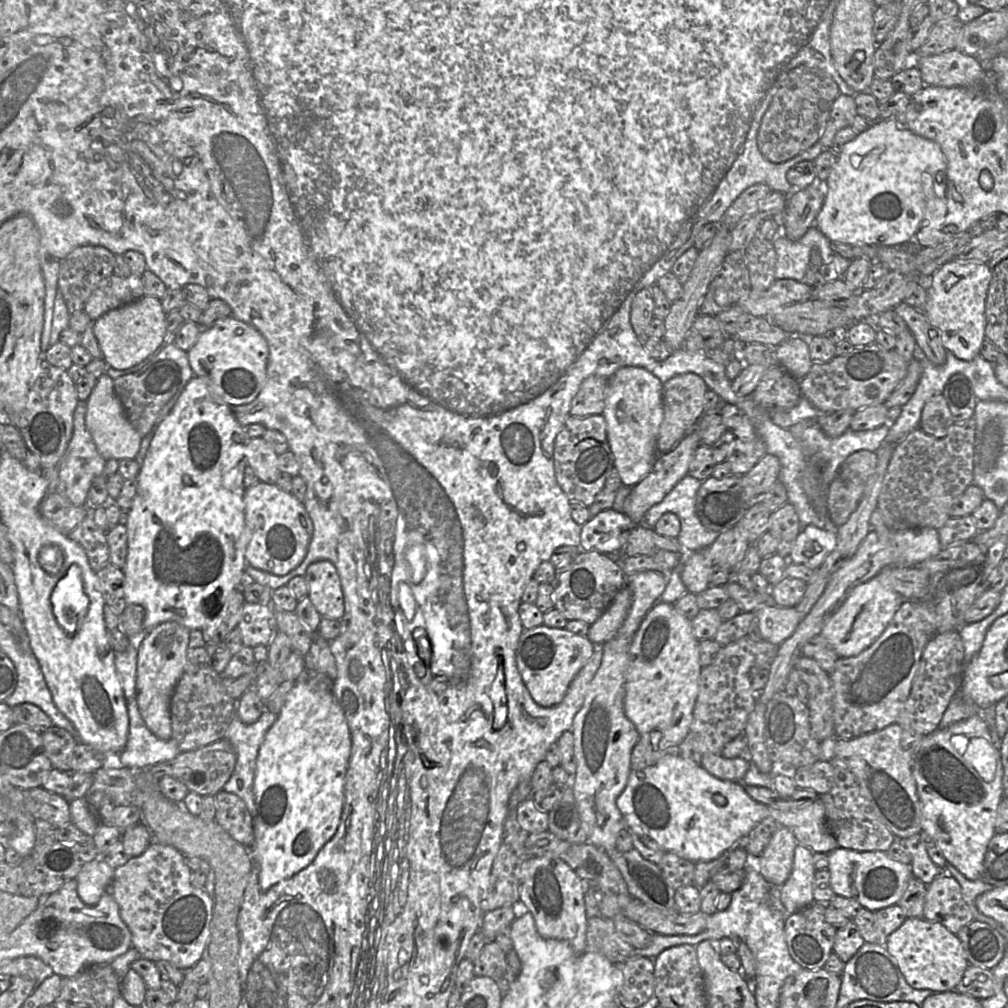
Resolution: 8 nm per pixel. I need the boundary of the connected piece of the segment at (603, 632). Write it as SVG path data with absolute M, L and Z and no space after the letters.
M624 585L602 616L589 628L587 637L596 647L614 638L627 618L632 602L633 592Z

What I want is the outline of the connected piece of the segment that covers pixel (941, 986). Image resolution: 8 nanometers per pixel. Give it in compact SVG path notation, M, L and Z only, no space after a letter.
M907 918L885 941L888 952L896 959L907 983L915 989L934 992L953 991L970 965L959 938L939 922Z

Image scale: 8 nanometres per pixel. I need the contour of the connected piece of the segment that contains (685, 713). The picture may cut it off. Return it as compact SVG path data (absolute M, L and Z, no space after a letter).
M657 602L642 620L630 647L625 681L624 712L640 735L651 731L661 732L659 750L679 746L690 732L703 669L700 665L699 642L693 634L692 620L678 612L673 604Z

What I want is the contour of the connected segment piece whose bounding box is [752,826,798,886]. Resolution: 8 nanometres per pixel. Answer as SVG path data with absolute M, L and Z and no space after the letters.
M778 826L761 856L752 861L769 883L782 886L790 876L797 845L793 833Z

